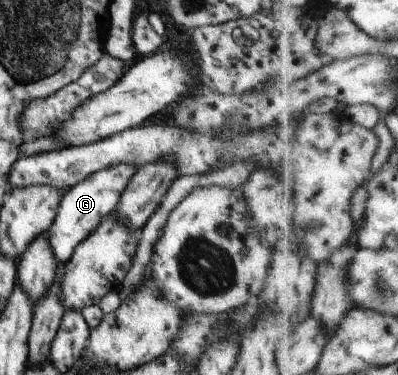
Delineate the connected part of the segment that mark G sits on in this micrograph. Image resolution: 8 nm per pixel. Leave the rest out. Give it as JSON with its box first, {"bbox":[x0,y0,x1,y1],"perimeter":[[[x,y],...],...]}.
{"bbox":[48,164,134,265],"perimeter":[[[113,164],[94,171],[88,178],[76,183],[63,193],[54,220],[48,227],[50,250],[53,252],[57,264],[61,262],[65,265],[73,248],[82,242],[103,218],[112,213],[134,171],[133,164]]]}

